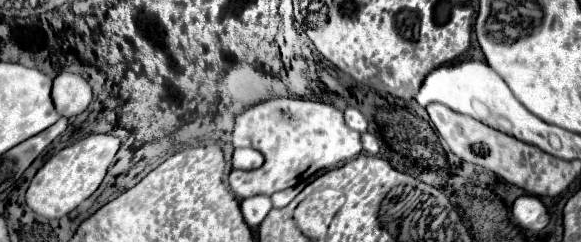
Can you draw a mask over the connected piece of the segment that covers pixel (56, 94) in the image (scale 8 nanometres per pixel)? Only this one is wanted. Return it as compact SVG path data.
M60 73L52 85L52 101L62 117L76 117L90 105L92 89L84 77Z

